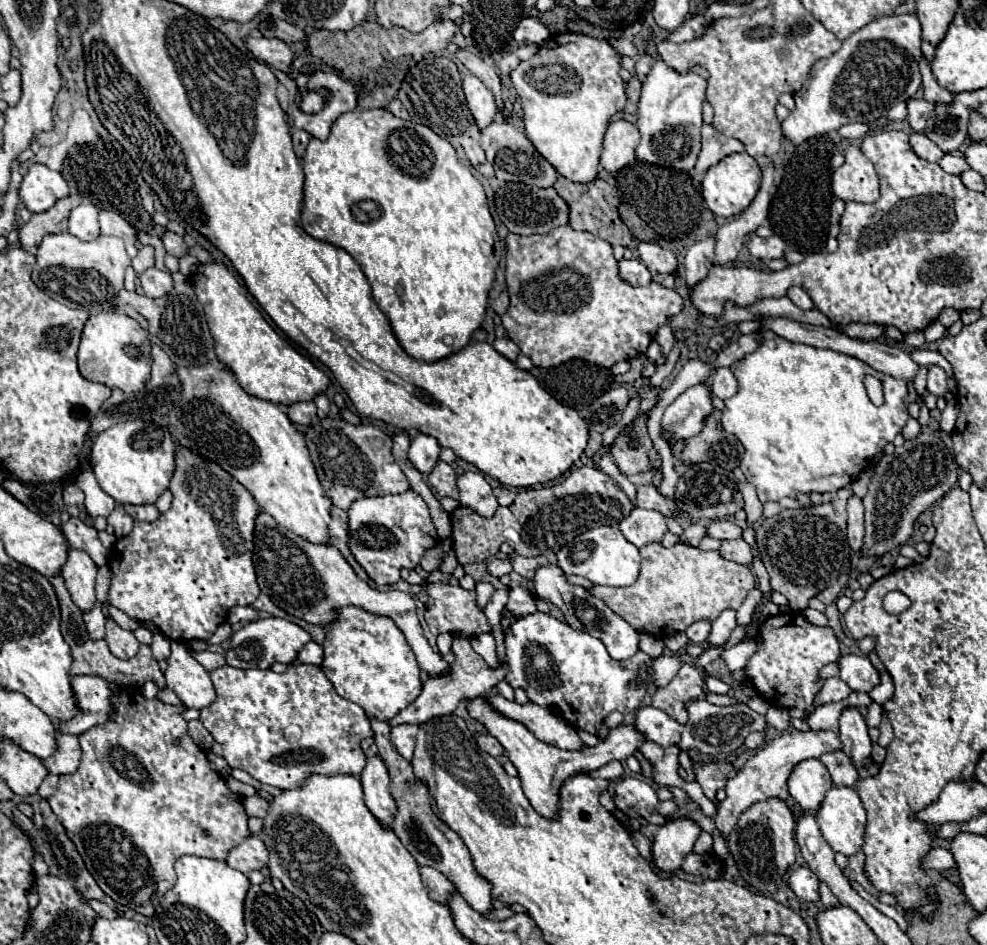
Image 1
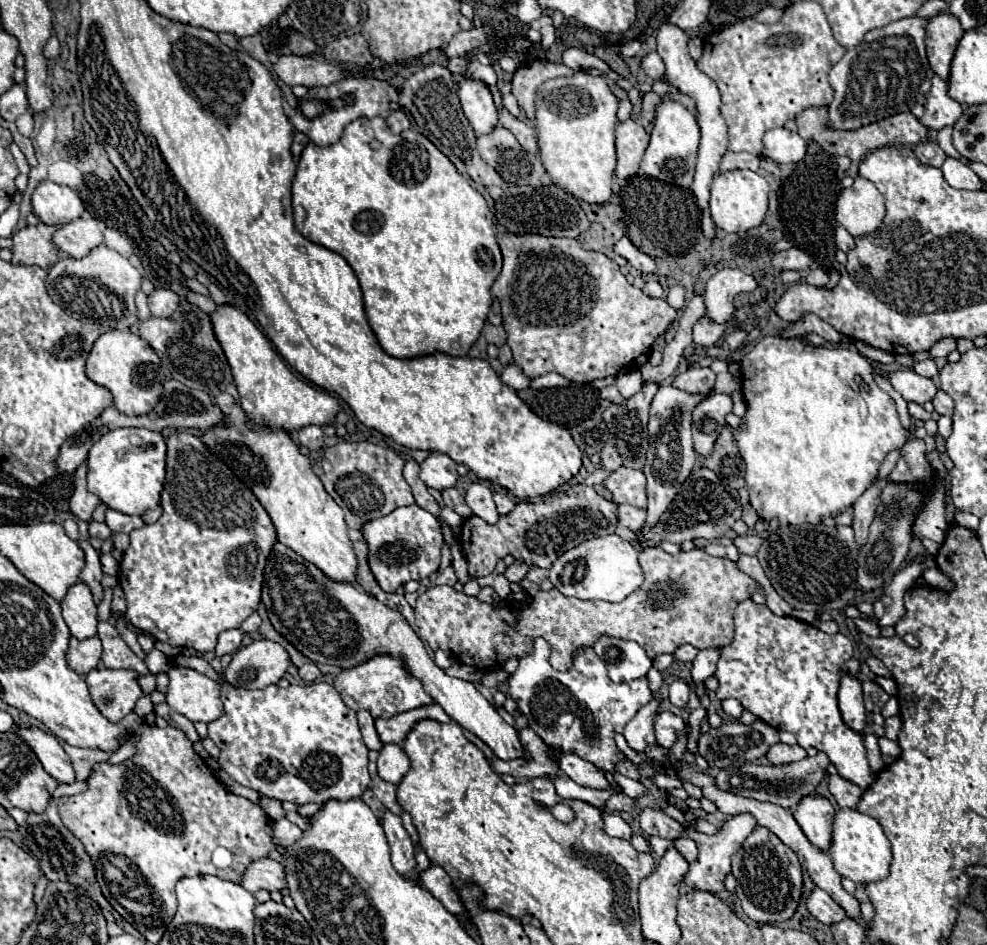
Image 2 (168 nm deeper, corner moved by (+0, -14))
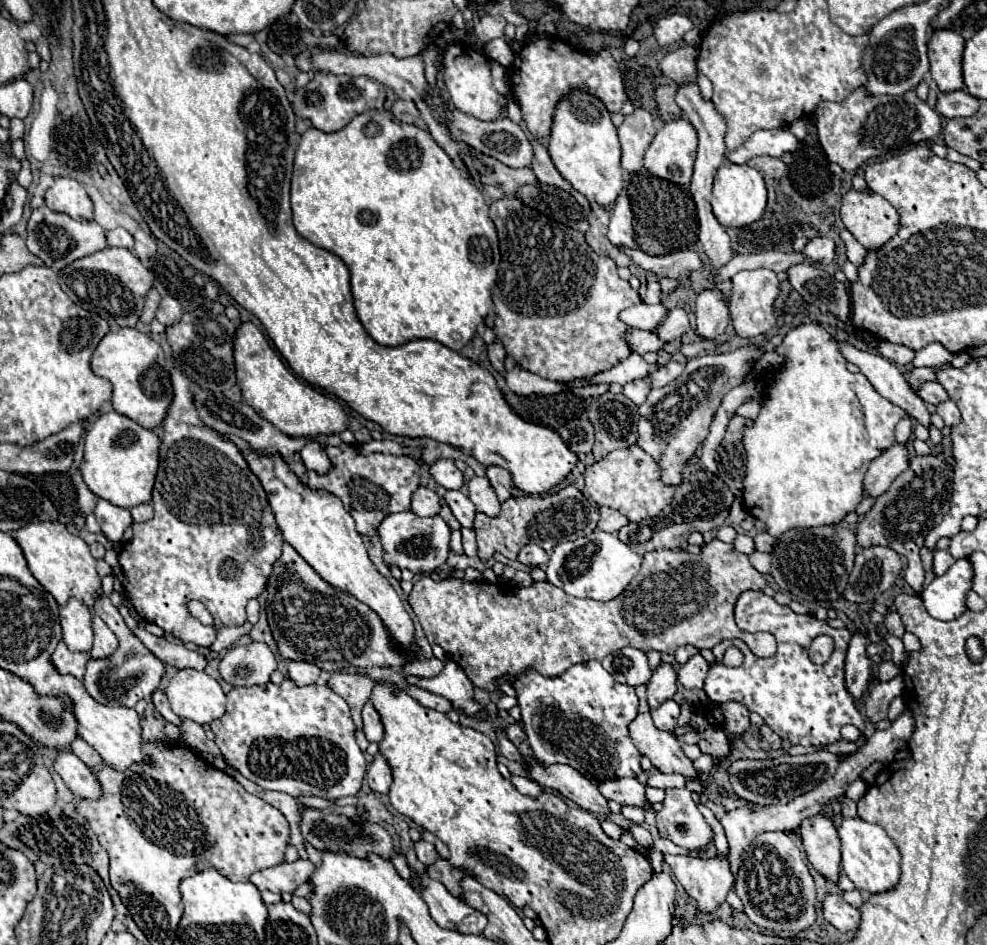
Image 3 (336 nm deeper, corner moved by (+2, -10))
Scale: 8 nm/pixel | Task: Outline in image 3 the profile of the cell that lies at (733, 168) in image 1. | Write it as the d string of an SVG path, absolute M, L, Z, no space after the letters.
M721 165L713 183L713 215L723 227L745 227L757 221L767 205L767 189L763 175L749 165Z

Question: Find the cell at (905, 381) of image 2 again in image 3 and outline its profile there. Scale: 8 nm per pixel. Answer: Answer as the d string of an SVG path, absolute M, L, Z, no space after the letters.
M927 381L927 383L923 383L919 389L915 389L915 393L917 393L925 403L933 403L933 405L939 405L941 401L947 399L947 391L945 391L937 381Z

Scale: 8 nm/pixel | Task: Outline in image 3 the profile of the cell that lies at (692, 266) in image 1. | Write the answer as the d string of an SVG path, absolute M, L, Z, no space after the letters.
M641 377L641 379L635 379L631 383L627 383L623 387L623 395L629 397L635 405L641 405L645 399L647 399L647 393L651 391L651 381L649 377Z

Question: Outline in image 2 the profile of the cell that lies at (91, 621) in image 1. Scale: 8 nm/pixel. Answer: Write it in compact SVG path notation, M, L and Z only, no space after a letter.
M97 637L77 641L69 639L69 649L67 649L67 665L77 673L77 675L87 675L91 669L99 665L101 659L101 641Z

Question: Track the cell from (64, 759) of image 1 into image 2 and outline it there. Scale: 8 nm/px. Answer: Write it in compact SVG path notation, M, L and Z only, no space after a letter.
M63 745L65 753L71 757L71 763L73 763L73 769L77 773L77 781L83 781L89 777L91 769L95 763L101 763L101 761L107 761L111 753L105 753L105 751L97 751L97 749L83 749L83 747L73 747L73 745Z

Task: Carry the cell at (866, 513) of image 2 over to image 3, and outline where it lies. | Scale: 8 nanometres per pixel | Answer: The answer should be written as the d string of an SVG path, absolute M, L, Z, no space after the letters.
M897 443L891 449L887 449L881 457L873 459L867 469L867 475L863 477L865 497L883 495L893 483L893 479L907 469L907 463L909 463L909 451L905 445Z

